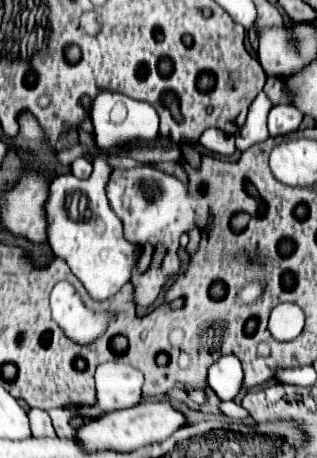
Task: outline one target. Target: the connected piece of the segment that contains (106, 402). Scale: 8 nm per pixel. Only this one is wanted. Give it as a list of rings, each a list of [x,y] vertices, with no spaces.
[[[108,361],[96,369],[96,391],[98,401],[94,405],[80,405],[78,411],[84,417],[100,417],[112,411],[120,411],[140,403],[140,389],[144,377],[138,369],[120,363]]]

